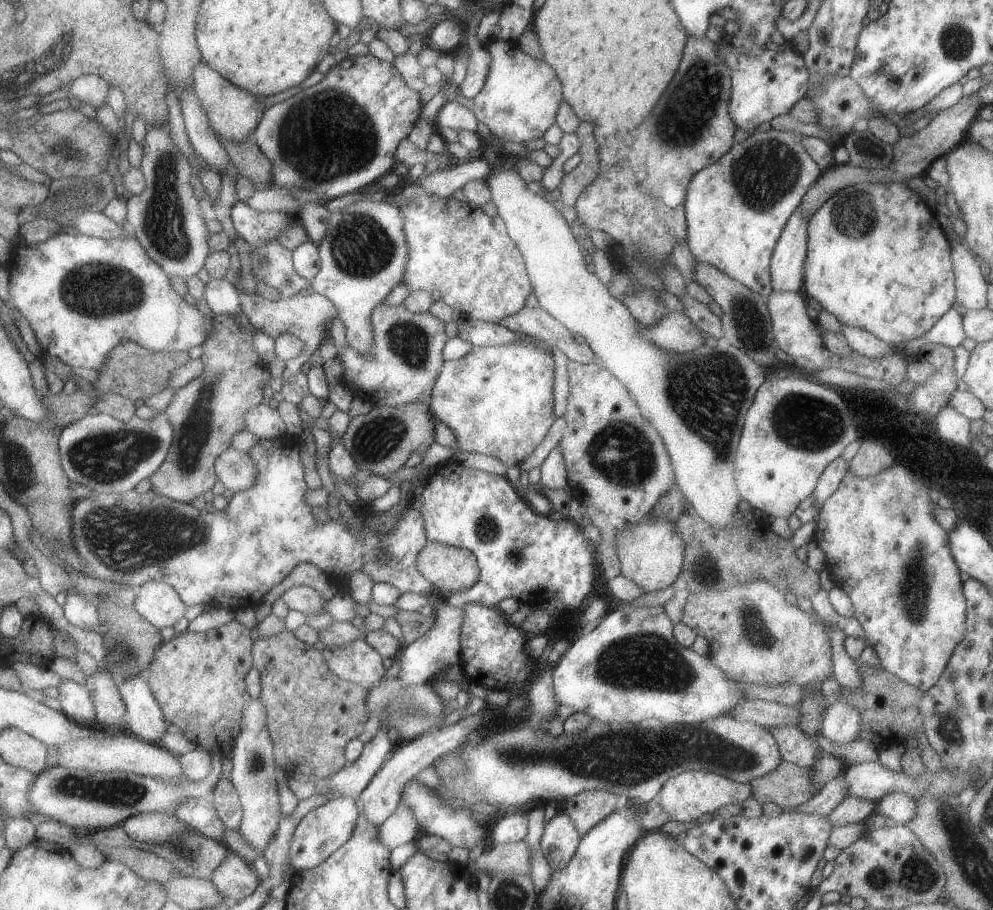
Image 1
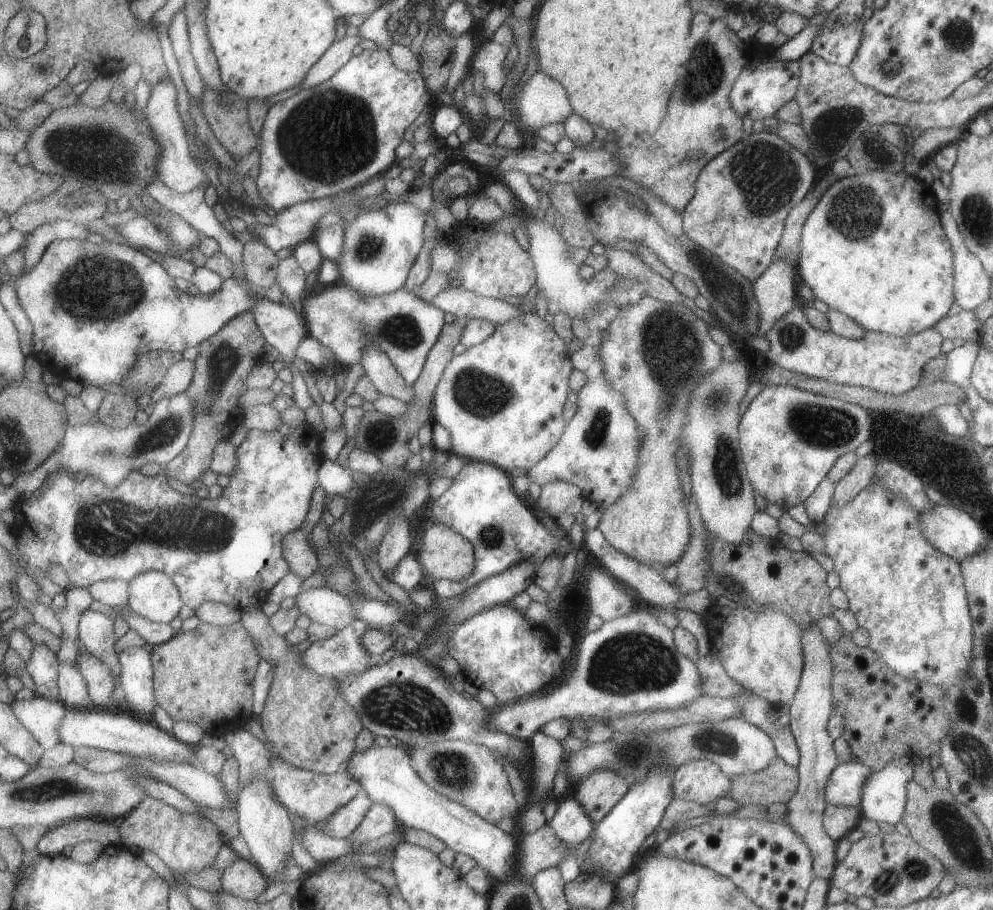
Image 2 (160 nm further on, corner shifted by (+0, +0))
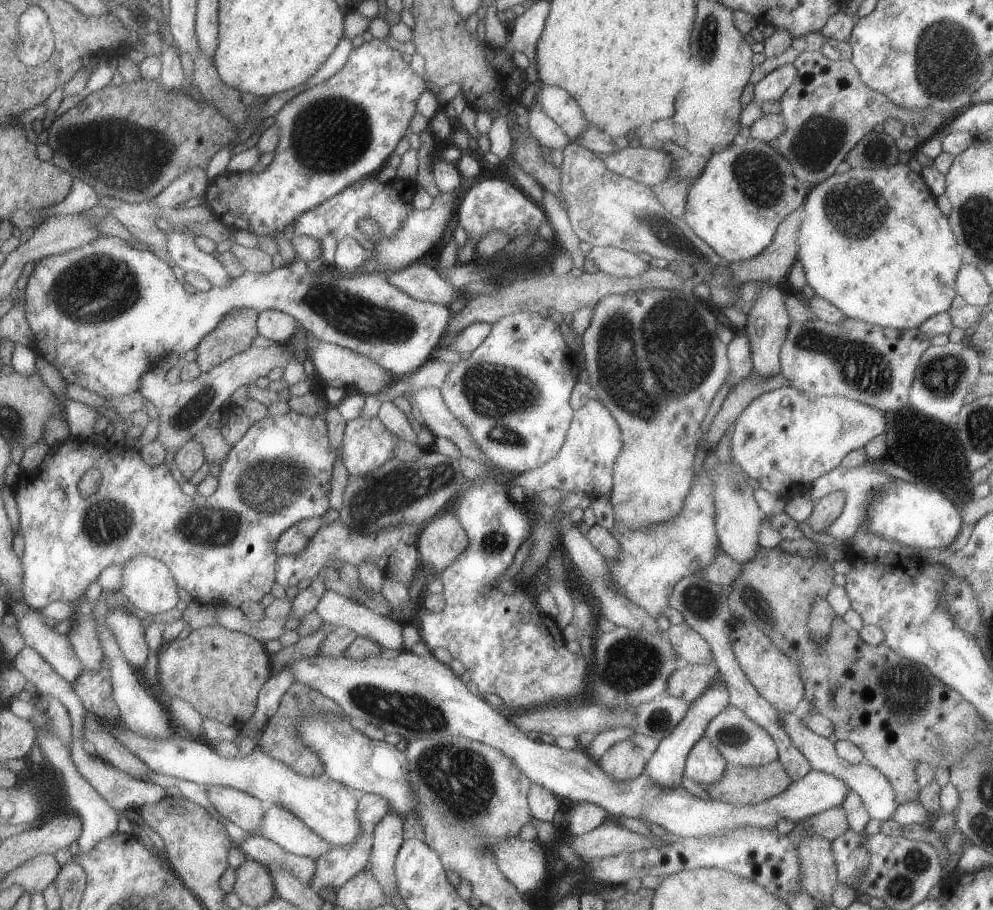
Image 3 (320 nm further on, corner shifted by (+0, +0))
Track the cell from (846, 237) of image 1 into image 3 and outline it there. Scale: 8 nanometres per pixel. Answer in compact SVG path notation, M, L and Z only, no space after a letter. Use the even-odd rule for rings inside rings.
M895 163L880 169L849 169L844 173L833 173L820 183L809 187L807 196L802 203L804 216L798 228L797 256L804 270L806 283L812 288L815 295L827 300L837 307L845 317L862 320L863 322L879 325L880 327L893 327L897 330L917 328L926 318L937 313L946 312L951 306L951 300L956 294L955 279L957 270L961 266L957 244L953 240L951 227L947 224L947 218L935 203L935 197L930 188L925 184L923 177L909 169L906 164Z

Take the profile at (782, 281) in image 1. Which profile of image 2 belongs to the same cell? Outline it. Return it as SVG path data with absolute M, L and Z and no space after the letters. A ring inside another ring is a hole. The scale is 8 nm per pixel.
M772 260L765 272L751 283L759 306L759 337L765 337L781 314L796 307L795 266L785 260Z

